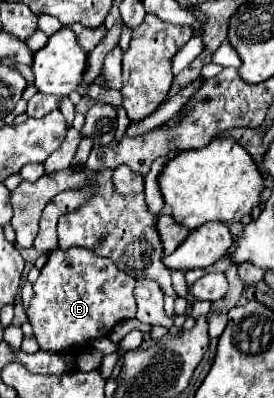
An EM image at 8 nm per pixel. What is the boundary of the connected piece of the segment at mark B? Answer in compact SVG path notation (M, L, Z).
M82 248L54 250L40 270L40 278L34 284L34 298L28 308L28 318L40 350L64 352L84 348L82 344L110 334L116 322L136 316L132 290L134 278L118 270L108 258L94 256L90 250Z

